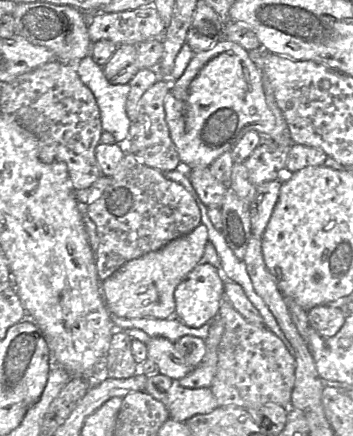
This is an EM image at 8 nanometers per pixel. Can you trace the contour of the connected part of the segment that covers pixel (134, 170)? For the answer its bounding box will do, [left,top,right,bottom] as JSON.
[87,152,201,282]

